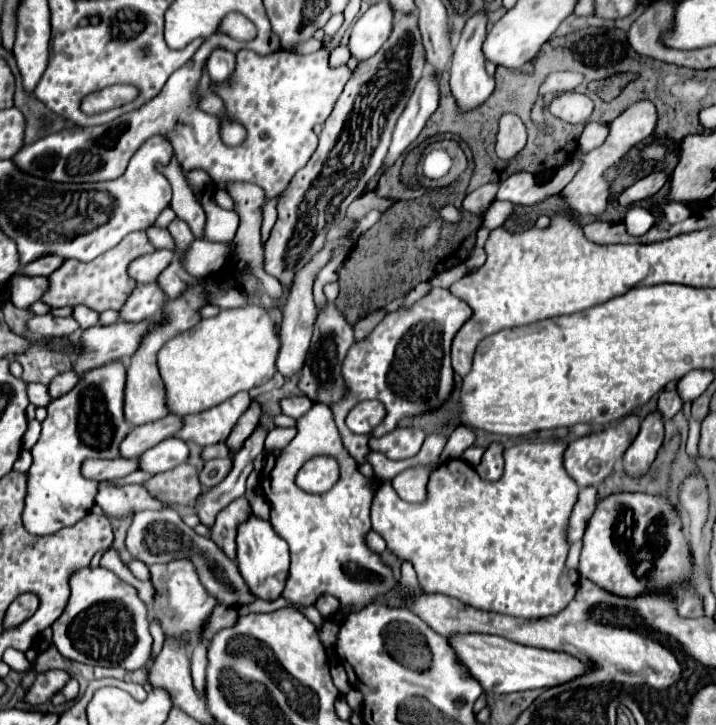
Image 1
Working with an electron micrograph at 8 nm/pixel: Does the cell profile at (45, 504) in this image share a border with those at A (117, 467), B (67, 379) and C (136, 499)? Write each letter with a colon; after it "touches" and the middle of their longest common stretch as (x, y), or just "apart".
A: touches (94, 458)
B: touches (68, 391)
C: touches (96, 493)

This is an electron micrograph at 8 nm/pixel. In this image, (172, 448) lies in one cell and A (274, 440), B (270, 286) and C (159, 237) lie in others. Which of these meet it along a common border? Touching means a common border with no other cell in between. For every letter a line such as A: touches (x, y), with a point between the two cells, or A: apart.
A: apart
B: apart
C: apart

